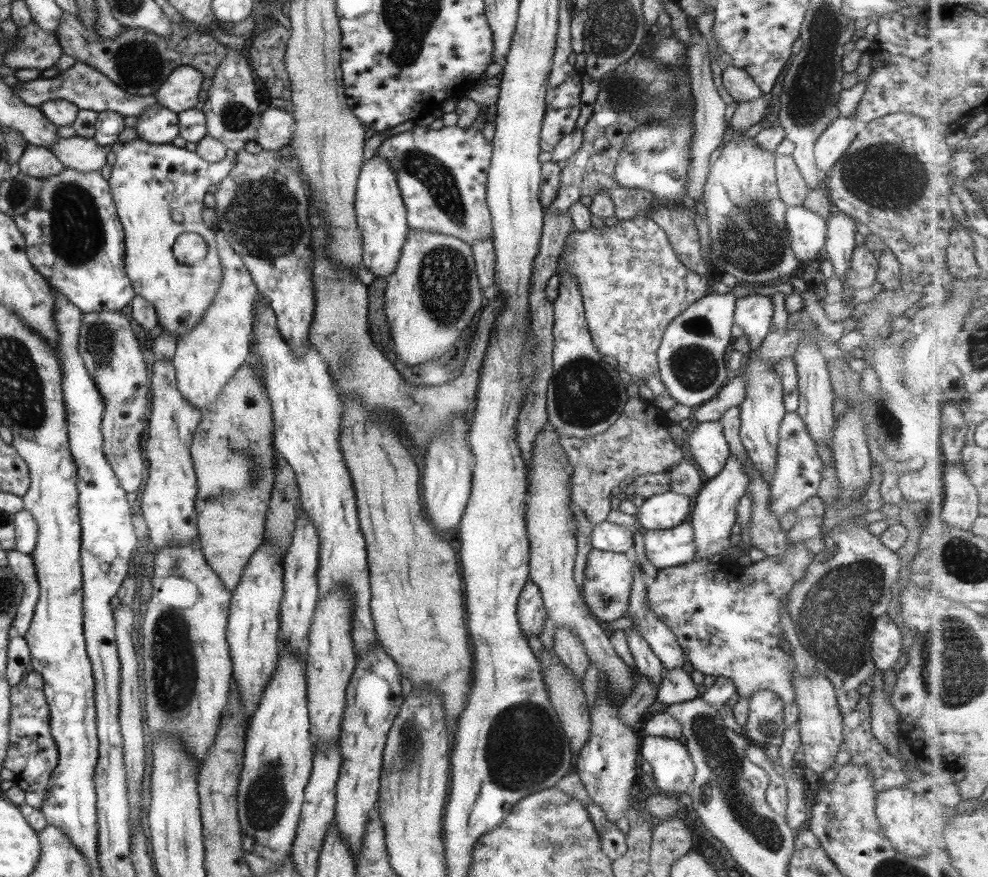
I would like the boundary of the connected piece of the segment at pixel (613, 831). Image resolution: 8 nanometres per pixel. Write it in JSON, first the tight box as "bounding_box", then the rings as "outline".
{"bounding_box":[585,805,627,860],"outline":[[[585,805],[590,821],[601,838],[601,847],[610,860],[616,860],[626,854],[627,842],[624,834],[614,822],[606,819],[606,813],[598,805]]]}

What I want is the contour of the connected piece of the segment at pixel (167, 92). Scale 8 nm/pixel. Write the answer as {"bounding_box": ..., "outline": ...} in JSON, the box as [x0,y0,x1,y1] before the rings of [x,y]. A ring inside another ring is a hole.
{"bounding_box":[155,66,204,113],"outline":[[[180,66],[170,73],[155,95],[159,104],[172,112],[180,113],[194,109],[201,106],[198,96],[204,79],[199,70]]]}

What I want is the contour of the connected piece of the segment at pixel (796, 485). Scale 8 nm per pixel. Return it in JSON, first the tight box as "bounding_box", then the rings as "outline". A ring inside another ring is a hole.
{"bounding_box":[769,412,823,521],"outline":[[[797,412],[787,413],[779,428],[776,468],[769,483],[769,509],[776,520],[779,521],[790,510],[796,510],[809,498],[816,496],[823,471],[816,447],[815,440],[810,436],[807,426]]]}

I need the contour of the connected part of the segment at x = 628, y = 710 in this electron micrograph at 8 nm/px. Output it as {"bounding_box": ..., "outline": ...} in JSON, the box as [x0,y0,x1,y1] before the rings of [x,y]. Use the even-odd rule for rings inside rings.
{"bounding_box":[617,673,656,728],"outline":[[[638,673],[636,687],[618,707],[617,717],[619,721],[630,728],[639,728],[643,723],[647,708],[655,702],[656,698],[656,686],[651,683],[647,676]]]}

